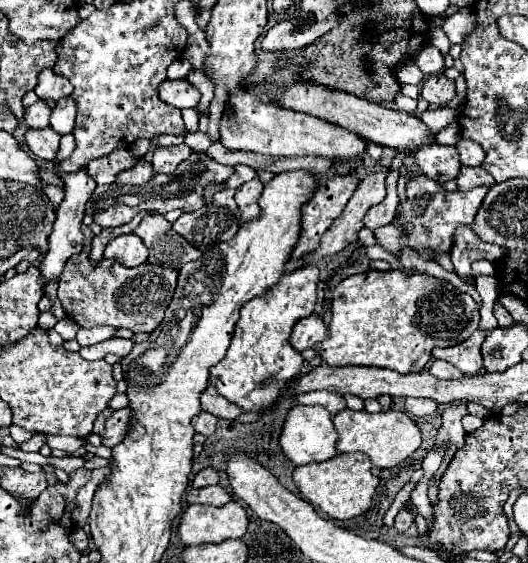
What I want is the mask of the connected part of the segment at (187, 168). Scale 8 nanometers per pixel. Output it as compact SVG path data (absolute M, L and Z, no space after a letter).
M193 152L187 162L183 162L175 174L159 174L153 176L147 184L143 186L129 186L129 184L111 184L111 186L97 186L95 192L91 194L87 202L87 214L93 216L93 222L99 224L101 228L115 228L121 224L127 224L137 216L139 212L157 212L157 214L167 214L171 210L183 210L183 212L193 212L203 206L203 190L209 182L225 182L233 174L233 166L223 166L217 164L215 160L209 160L201 156L199 152Z

